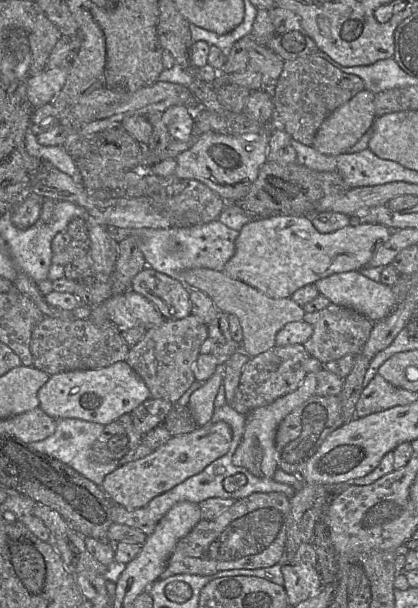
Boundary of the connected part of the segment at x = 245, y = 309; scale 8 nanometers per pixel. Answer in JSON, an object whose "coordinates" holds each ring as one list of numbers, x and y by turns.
{"coordinates":[[194,268,186,270,183,277,188,286,207,294,219,311,238,317,243,331,241,349,249,357,255,357,275,347,276,334,288,323,303,321,306,313,292,298,270,298,256,288,231,278,223,271]]}

